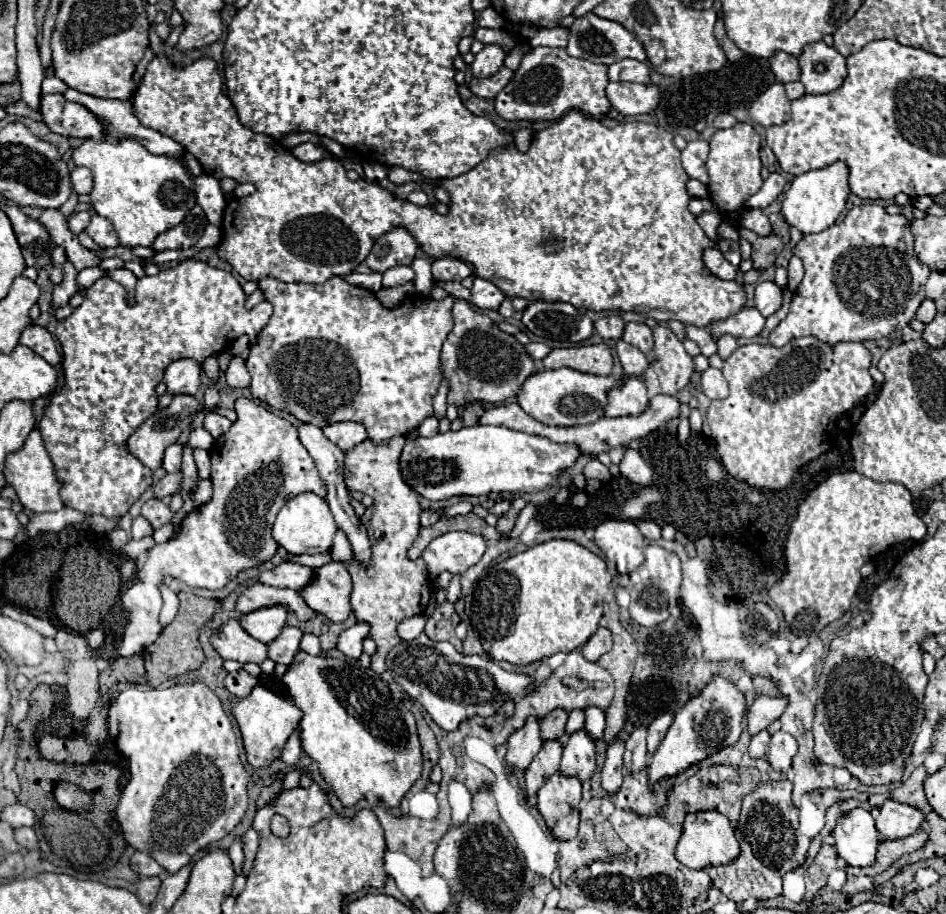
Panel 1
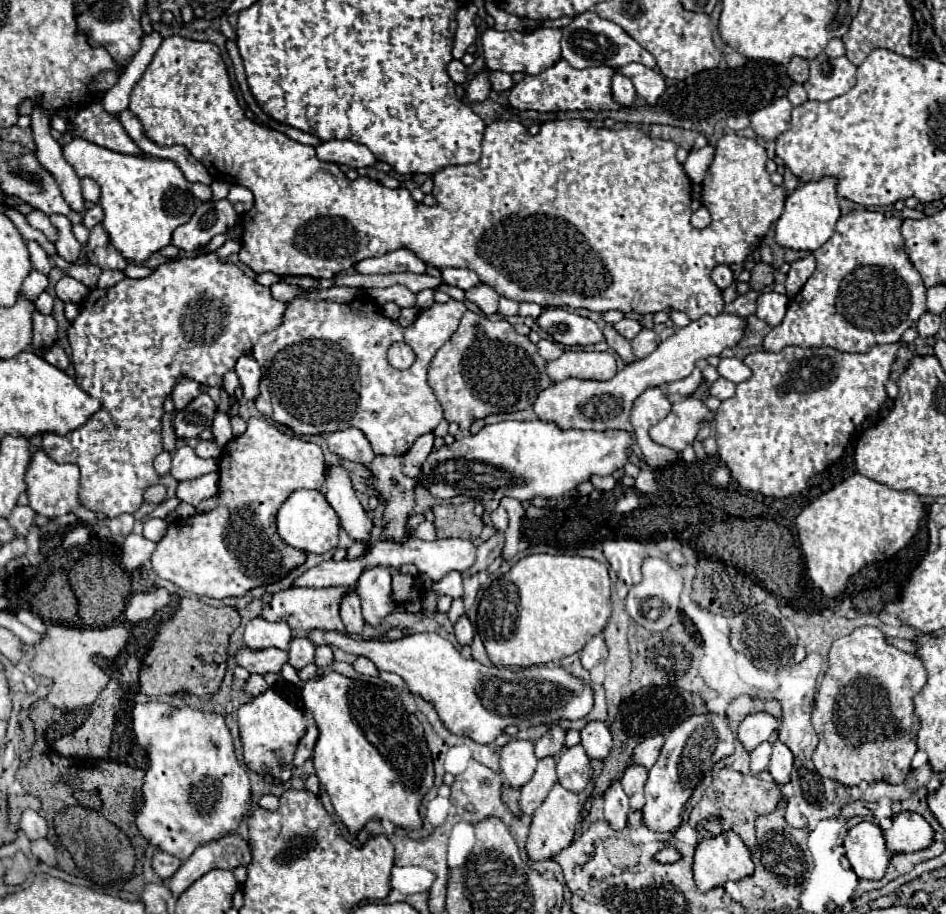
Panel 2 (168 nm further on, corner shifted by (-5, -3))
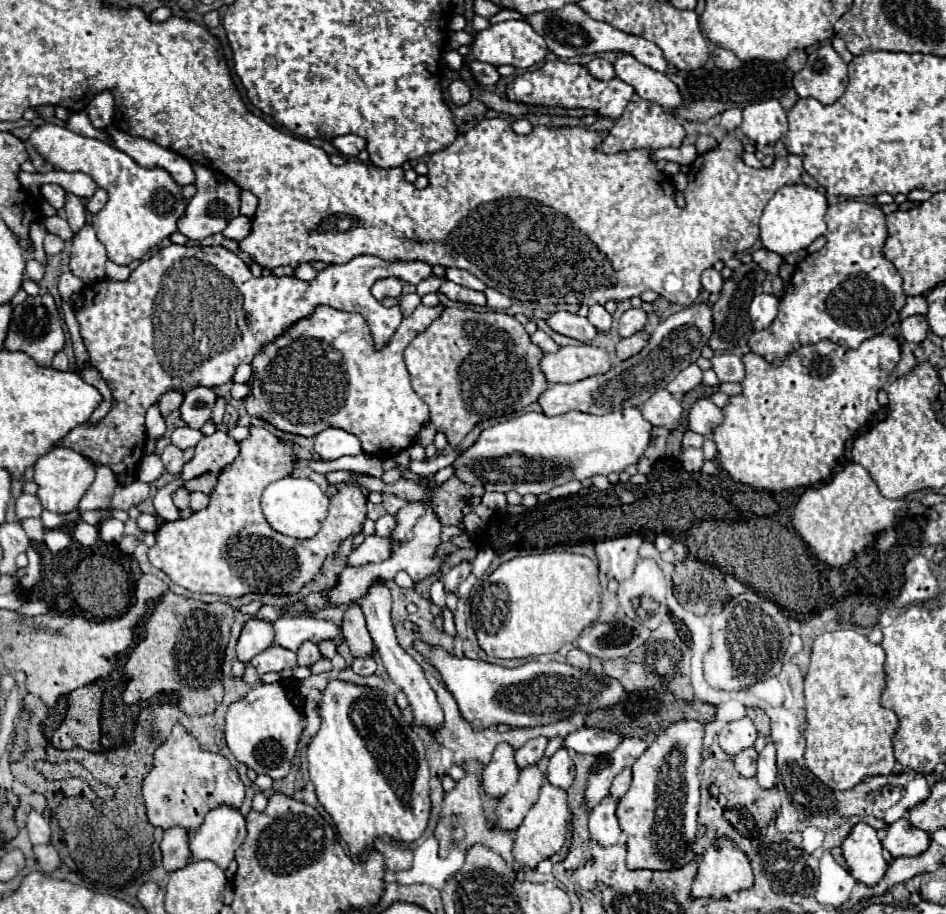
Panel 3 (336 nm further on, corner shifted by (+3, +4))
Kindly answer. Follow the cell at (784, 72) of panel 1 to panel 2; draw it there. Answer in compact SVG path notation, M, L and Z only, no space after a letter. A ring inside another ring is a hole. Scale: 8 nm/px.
M792 57L792 61L788 63L788 75L792 77L792 81L804 83L808 79L808 61L802 57Z

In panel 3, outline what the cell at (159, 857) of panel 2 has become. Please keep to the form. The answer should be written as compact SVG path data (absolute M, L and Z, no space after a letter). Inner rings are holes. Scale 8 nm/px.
M176 826L176 828L170 828L164 832L164 840L162 840L160 848L162 848L162 864L168 872L180 870L192 860L188 836L190 836L190 832L182 826Z

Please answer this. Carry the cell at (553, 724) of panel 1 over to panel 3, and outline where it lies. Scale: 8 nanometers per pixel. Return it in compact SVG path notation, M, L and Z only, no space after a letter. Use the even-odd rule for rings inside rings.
M540 736L540 738L528 740L522 748L518 748L518 750L514 752L514 758L516 758L516 766L518 766L518 770L524 770L526 766L536 764L536 762L544 756L546 744L548 744L548 740Z

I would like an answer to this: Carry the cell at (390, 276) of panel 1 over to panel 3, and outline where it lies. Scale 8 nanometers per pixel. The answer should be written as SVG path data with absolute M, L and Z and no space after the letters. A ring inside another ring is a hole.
M382 278L372 286L372 296L376 300L382 300L386 296L400 296L402 294L402 284L398 278Z

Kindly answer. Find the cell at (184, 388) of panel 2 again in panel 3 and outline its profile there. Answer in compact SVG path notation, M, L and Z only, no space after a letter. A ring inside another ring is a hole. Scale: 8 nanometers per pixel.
M176 390L166 392L166 394L158 400L158 408L160 408L162 416L168 416L170 412L178 410L180 404L182 404L182 400L184 400L184 394L182 394L182 392L176 392Z

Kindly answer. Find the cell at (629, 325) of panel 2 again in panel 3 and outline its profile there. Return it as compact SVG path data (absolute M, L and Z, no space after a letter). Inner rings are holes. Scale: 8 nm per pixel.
M630 308L630 310L626 310L626 312L622 314L622 318L620 318L618 334L620 334L622 338L628 338L628 336L644 330L646 320L648 320L648 316L646 316L646 312L644 312L642 308Z

